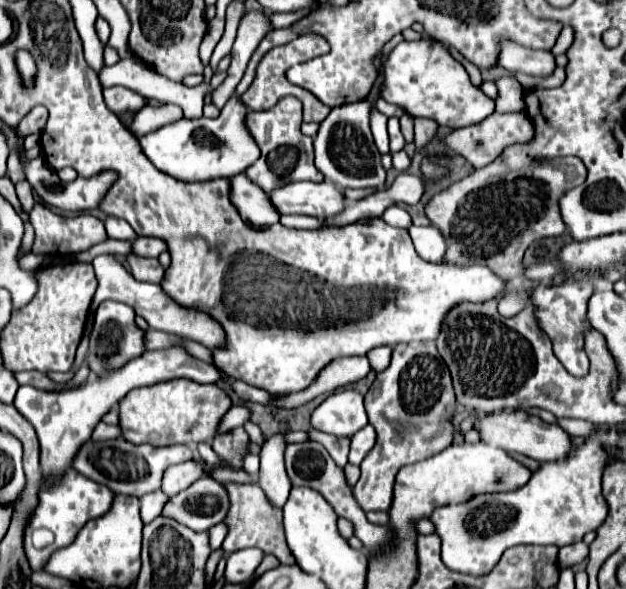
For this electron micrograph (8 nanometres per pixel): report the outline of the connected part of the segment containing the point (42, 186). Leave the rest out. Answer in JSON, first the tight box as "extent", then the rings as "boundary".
{"extent":[24,157,116,213],"boundary":[[[42,157],[34,159],[34,161],[28,161],[24,165],[26,169],[26,179],[30,181],[32,185],[32,191],[34,191],[34,197],[36,201],[40,203],[46,203],[50,207],[56,207],[56,209],[62,209],[62,211],[74,211],[74,213],[82,213],[82,211],[90,211],[90,209],[96,209],[98,207],[98,201],[104,197],[104,193],[108,191],[108,185],[112,185],[116,179],[114,173],[104,173],[104,175],[96,175],[96,177],[90,177],[90,179],[80,179],[76,177],[72,183],[64,183],[60,181],[60,177],[56,175],[56,171],[52,167],[48,167],[48,163],[44,163]]]}

